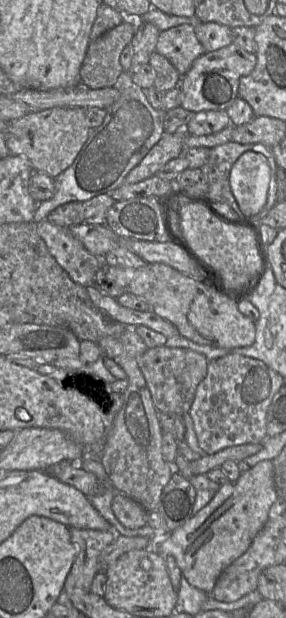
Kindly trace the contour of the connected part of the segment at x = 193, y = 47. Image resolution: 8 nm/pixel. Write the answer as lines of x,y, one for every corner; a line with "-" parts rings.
181,24
160,31
155,51
166,57
181,76
205,53
203,45
196,37
195,27
191,24

